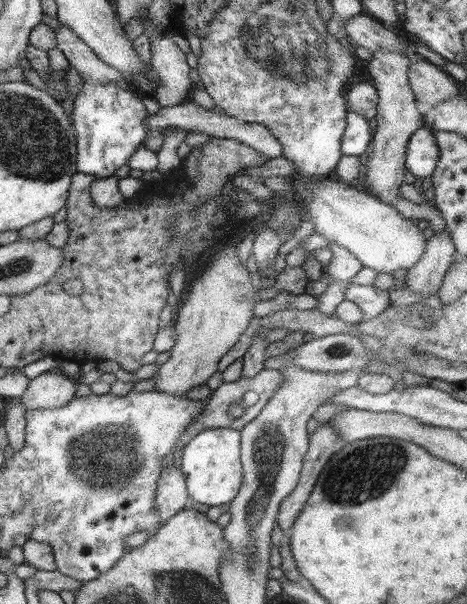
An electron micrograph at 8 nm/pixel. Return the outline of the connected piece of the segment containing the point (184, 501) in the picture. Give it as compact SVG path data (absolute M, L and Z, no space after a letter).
M173 463L161 470L154 489L154 510L160 524L166 524L178 511L188 506L190 501L183 474Z

